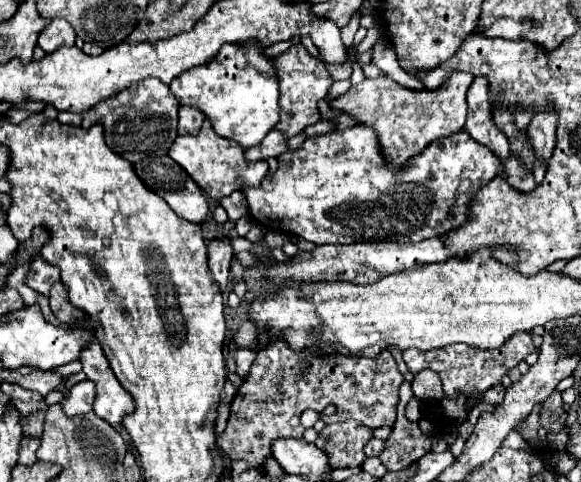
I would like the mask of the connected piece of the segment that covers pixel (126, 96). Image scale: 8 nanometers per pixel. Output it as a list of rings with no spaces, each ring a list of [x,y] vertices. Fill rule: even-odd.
[[[146,79],[140,81],[136,87],[128,87],[112,95],[110,99],[100,101],[98,107],[90,109],[82,115],[82,127],[92,127],[94,123],[102,123],[106,129],[106,143],[108,147],[122,155],[126,161],[136,163],[142,157],[148,155],[166,155],[168,147],[176,139],[176,127],[178,123],[178,99],[170,93],[166,85],[158,79]]]

